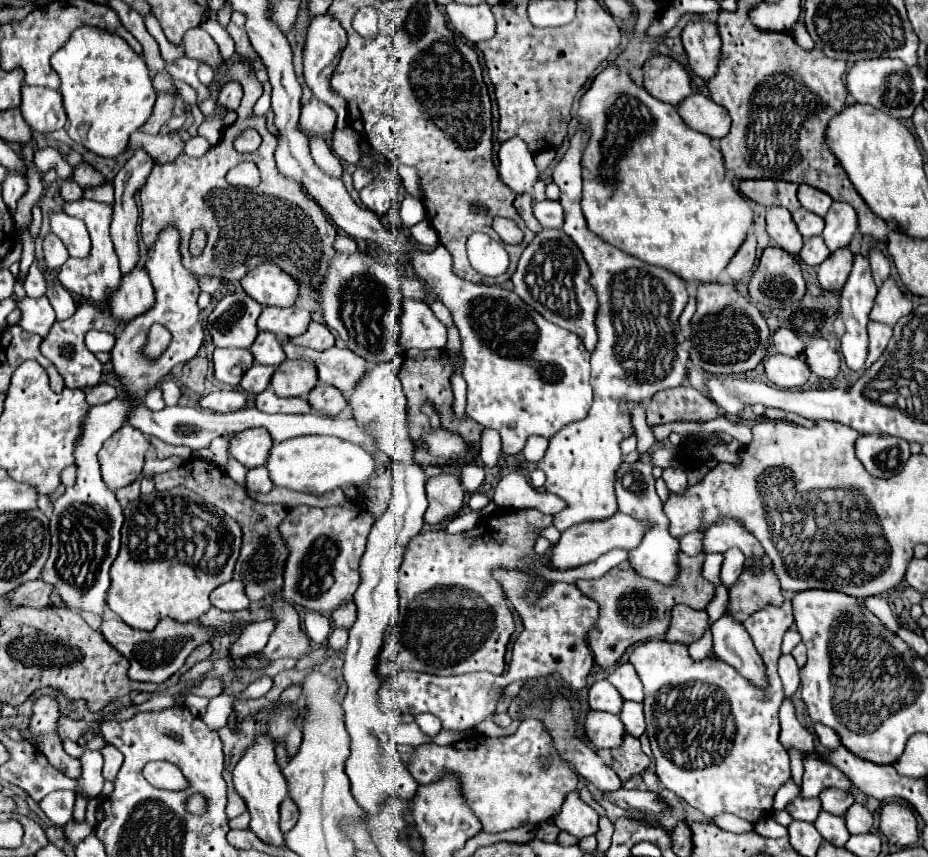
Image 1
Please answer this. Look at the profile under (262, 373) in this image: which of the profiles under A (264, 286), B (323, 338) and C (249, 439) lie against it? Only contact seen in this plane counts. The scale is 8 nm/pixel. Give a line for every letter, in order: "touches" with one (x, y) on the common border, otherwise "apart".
A: apart
B: apart
C: apart

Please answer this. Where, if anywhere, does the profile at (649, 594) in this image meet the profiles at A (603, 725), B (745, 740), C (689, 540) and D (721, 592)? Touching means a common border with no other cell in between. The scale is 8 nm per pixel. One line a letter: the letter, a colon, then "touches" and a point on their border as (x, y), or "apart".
A: apart
B: touches (648, 640)
C: touches (689, 554)
D: touches (712, 597)

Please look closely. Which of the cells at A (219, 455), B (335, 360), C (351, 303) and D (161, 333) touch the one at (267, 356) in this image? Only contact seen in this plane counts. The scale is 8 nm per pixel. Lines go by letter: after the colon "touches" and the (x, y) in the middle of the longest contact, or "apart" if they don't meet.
A: apart
B: touches (283, 349)
C: apart
D: apart

